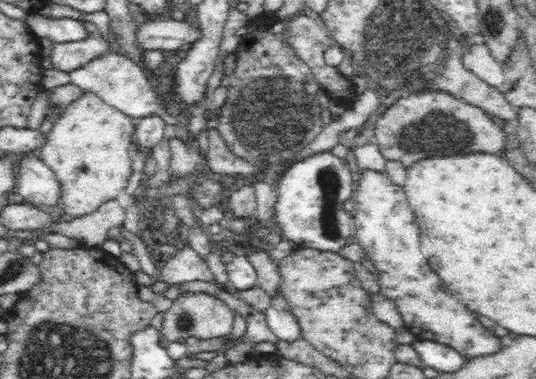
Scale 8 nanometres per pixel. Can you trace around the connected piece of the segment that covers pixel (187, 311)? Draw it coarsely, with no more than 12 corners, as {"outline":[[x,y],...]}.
{"outline":[[180,292],[164,312],[168,341],[214,340],[235,312],[210,294]]}

